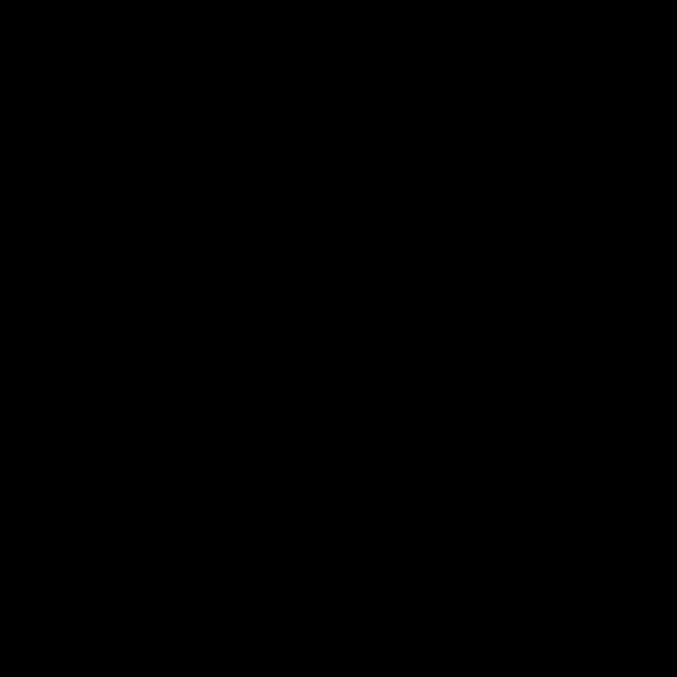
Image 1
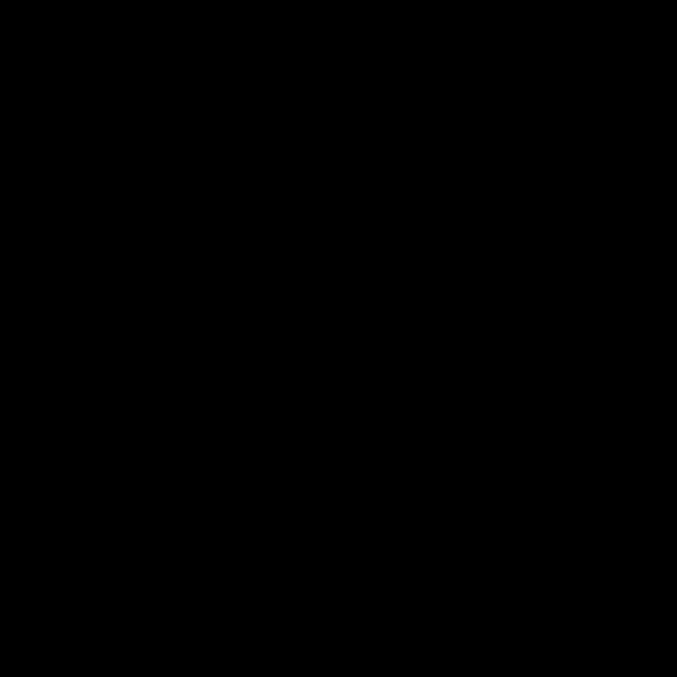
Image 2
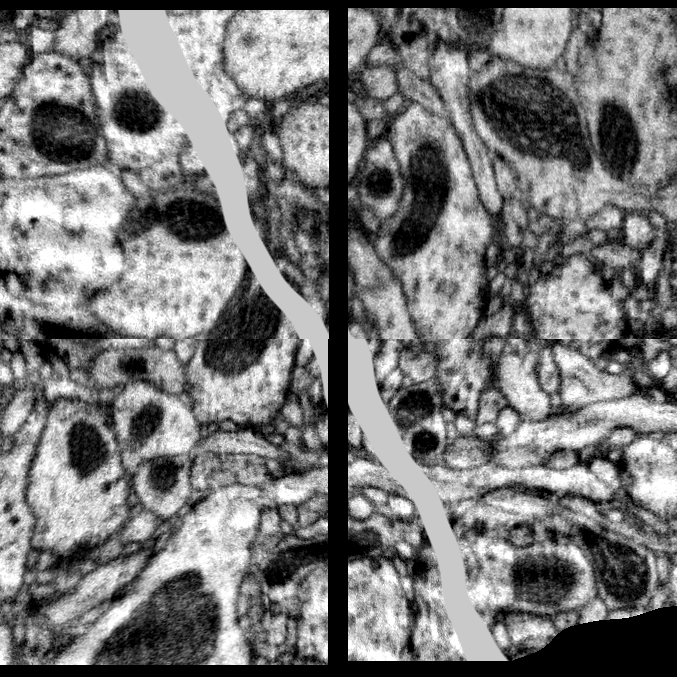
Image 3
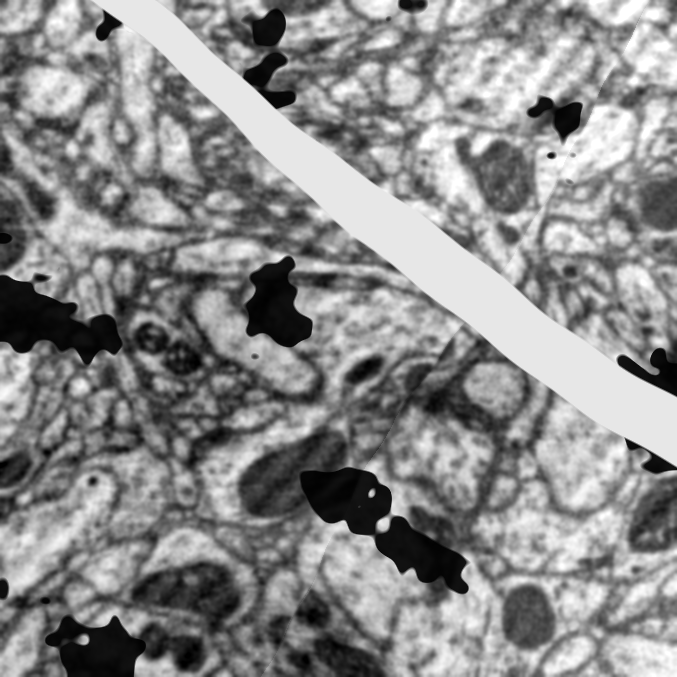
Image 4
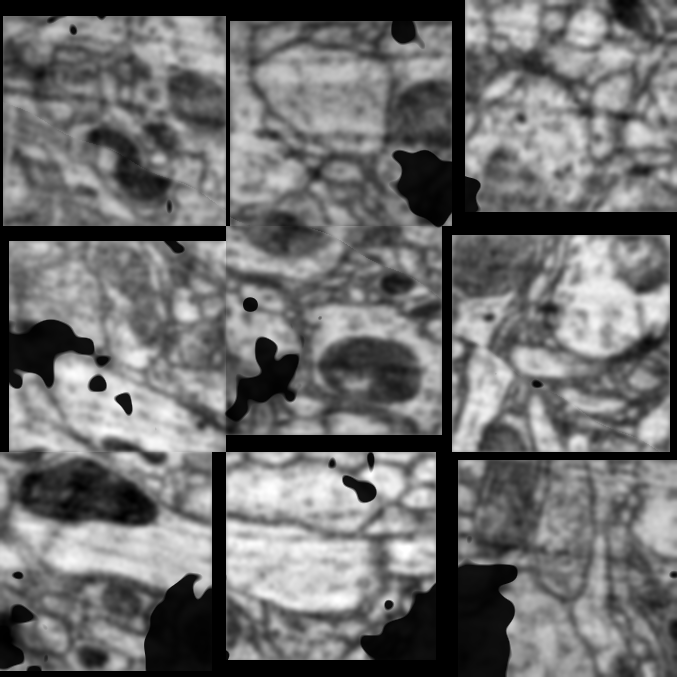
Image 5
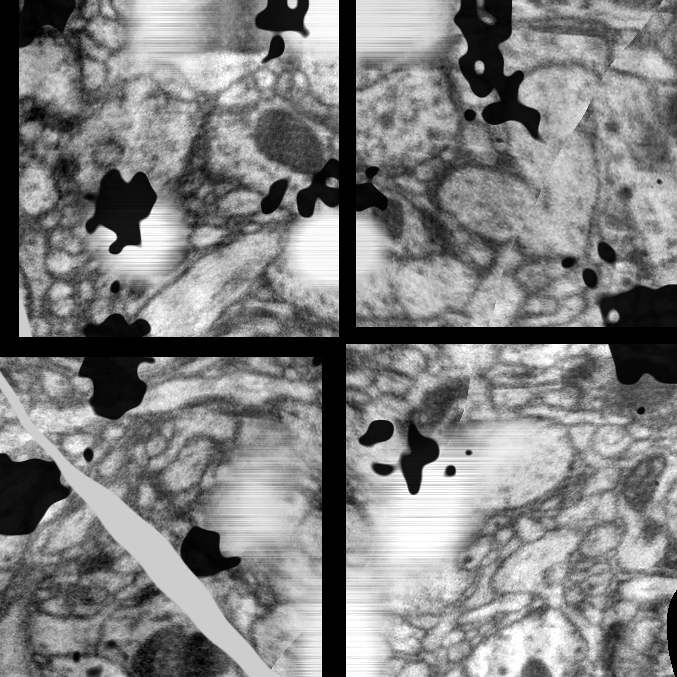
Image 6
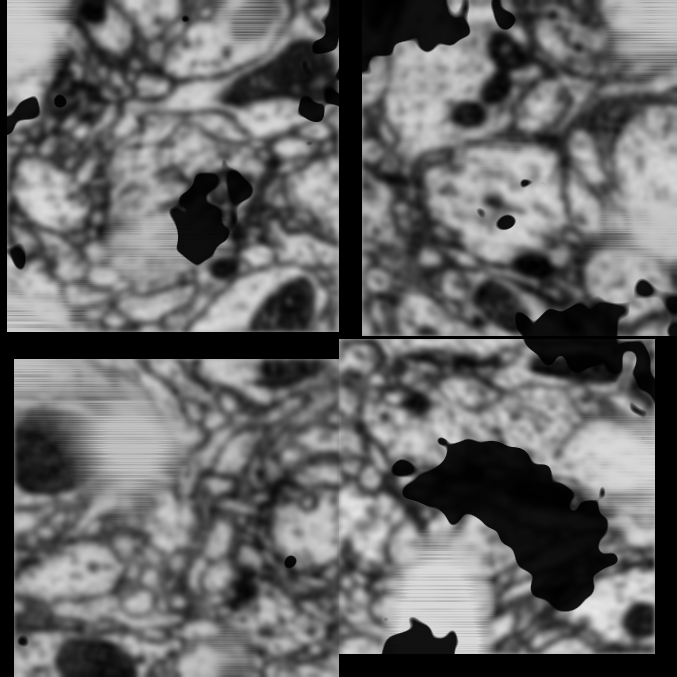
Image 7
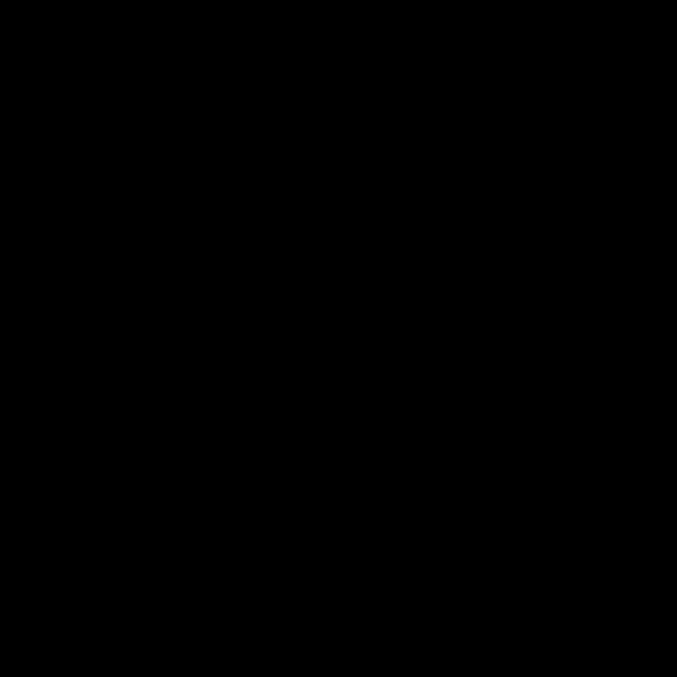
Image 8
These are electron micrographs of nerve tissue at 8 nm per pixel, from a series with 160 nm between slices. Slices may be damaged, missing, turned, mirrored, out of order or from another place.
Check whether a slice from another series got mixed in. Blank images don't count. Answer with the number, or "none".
5

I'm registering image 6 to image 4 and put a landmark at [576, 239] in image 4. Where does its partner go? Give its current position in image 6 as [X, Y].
[538, 363]

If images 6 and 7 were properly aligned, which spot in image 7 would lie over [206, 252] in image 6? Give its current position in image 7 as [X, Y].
[260, 268]

